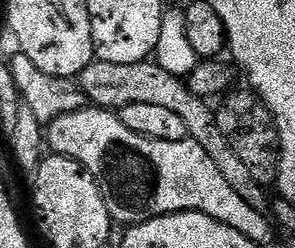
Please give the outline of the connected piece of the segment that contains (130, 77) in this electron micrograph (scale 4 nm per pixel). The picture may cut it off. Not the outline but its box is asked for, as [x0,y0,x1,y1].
[79,60,270,212]

